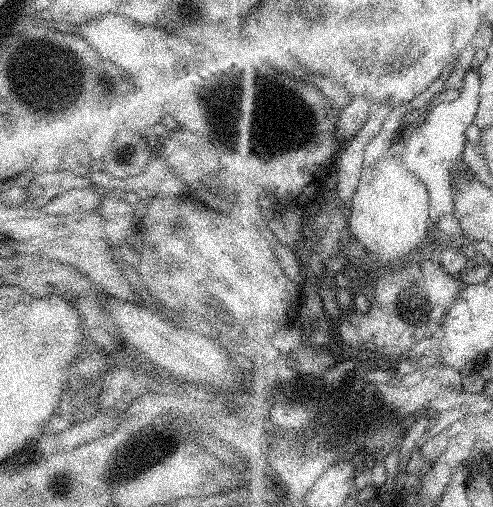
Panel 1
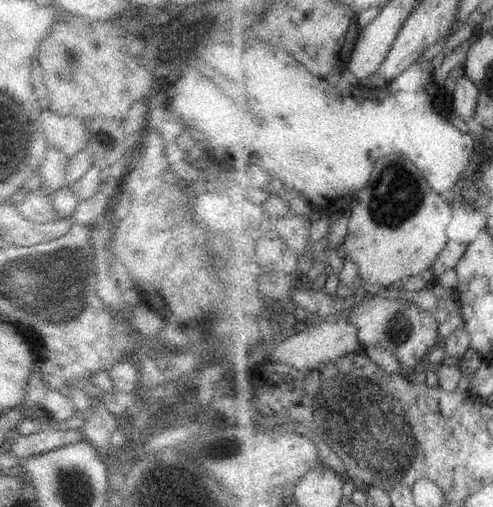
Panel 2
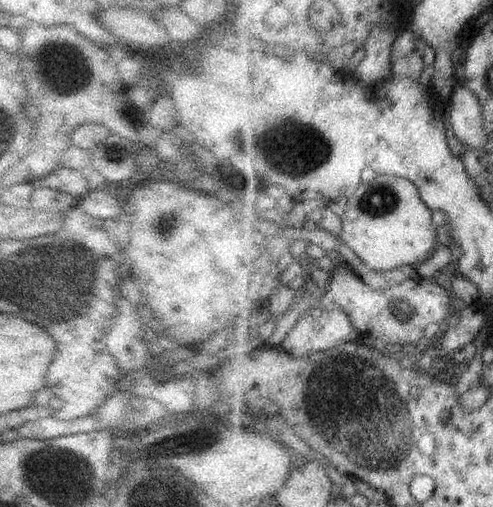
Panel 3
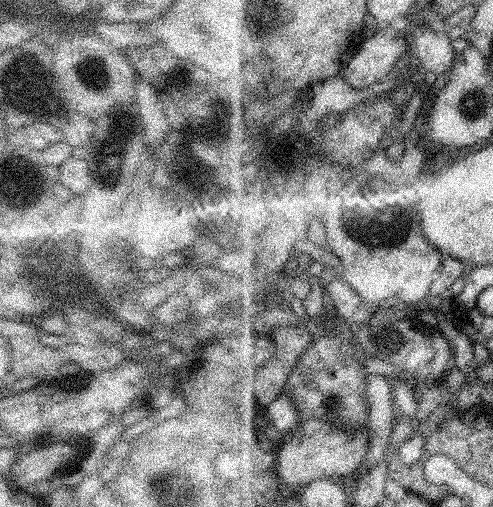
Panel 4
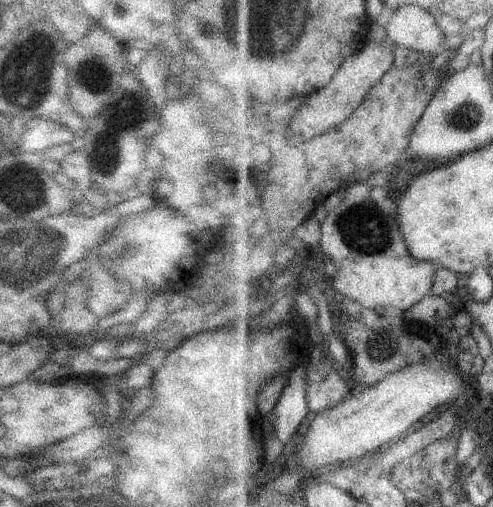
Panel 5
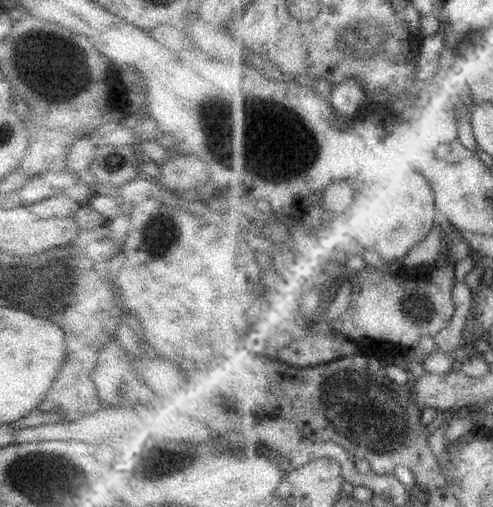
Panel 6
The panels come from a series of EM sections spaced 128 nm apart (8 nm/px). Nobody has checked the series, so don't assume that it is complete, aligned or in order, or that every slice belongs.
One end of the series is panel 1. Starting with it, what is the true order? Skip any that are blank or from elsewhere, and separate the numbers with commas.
1, 6, 3, 2, 4, 5

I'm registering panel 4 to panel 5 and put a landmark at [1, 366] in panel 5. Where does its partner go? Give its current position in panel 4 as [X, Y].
[7, 365]

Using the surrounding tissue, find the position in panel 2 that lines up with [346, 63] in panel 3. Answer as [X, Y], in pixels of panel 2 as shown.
[340, 73]

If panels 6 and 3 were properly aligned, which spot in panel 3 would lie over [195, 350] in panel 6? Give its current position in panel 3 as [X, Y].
[207, 336]

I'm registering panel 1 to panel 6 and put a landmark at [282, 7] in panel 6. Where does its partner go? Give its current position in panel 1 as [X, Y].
[283, 10]

